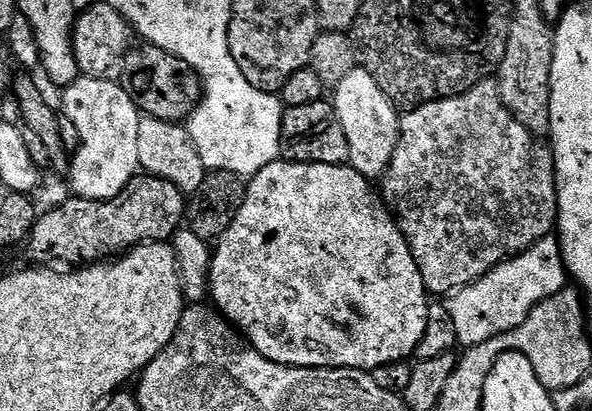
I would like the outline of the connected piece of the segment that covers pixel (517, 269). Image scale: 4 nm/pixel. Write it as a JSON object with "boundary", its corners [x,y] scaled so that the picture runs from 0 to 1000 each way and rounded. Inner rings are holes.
{"boundary":[[[924,572],[900,594],[880,620],[867,620],[826,664],[819,664],[804,689],[767,710],[753,730],[752,745],[765,791],[772,800],[774,842],[787,849],[804,844],[841,815],[873,800],[894,771],[894,762],[914,732],[934,723],[959,696],[958,647],[951,642],[951,618],[943,579]]]}

